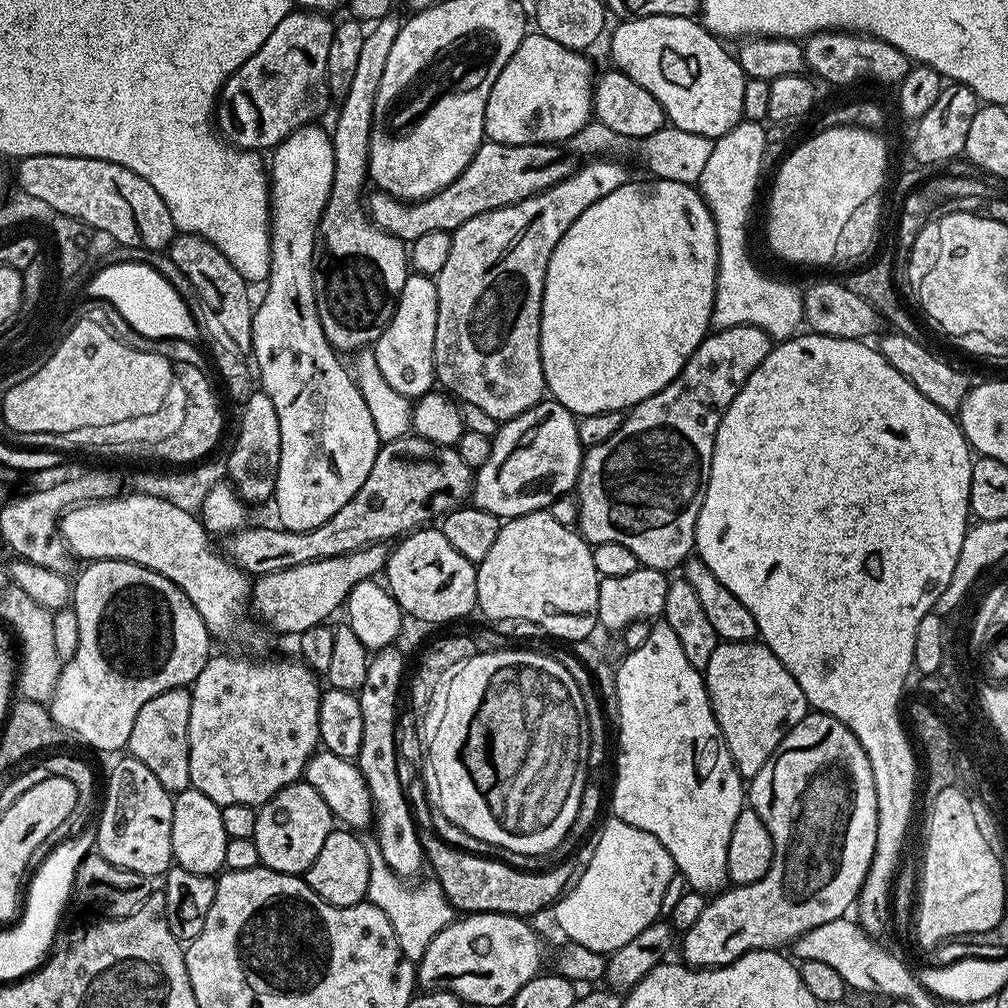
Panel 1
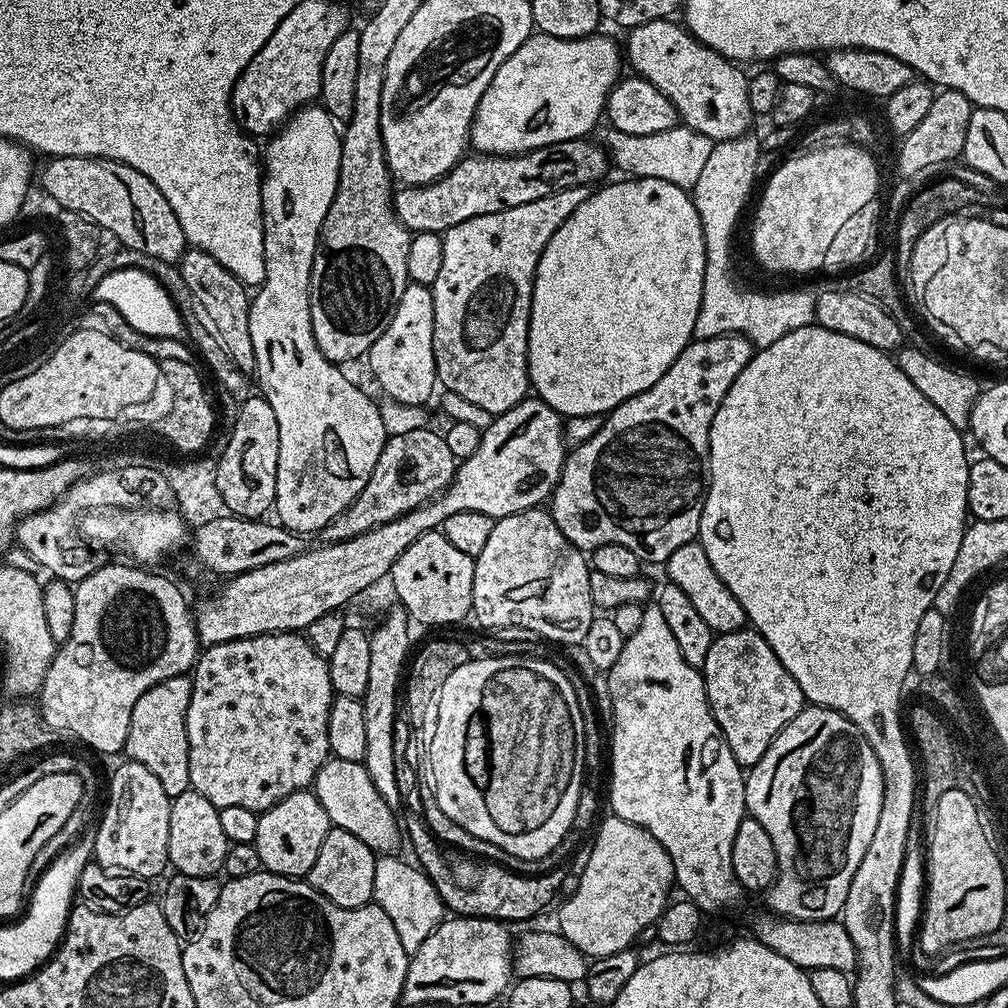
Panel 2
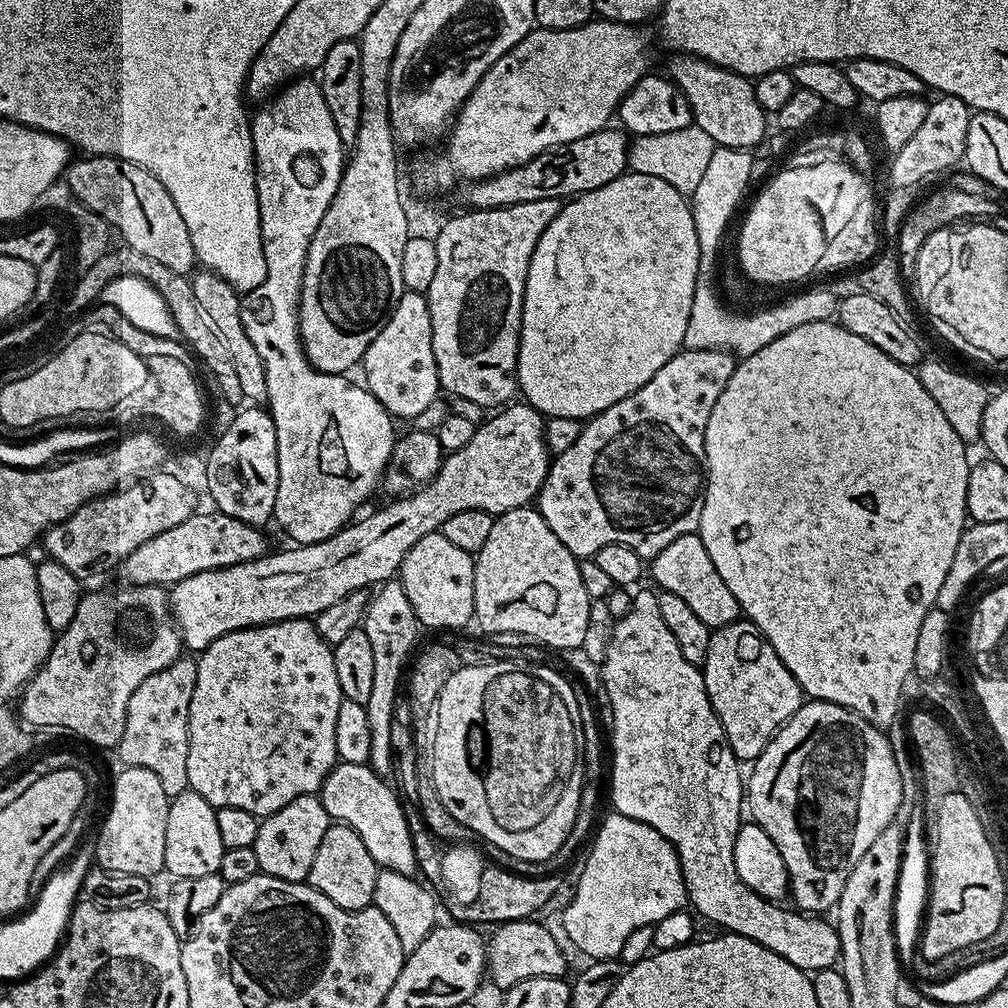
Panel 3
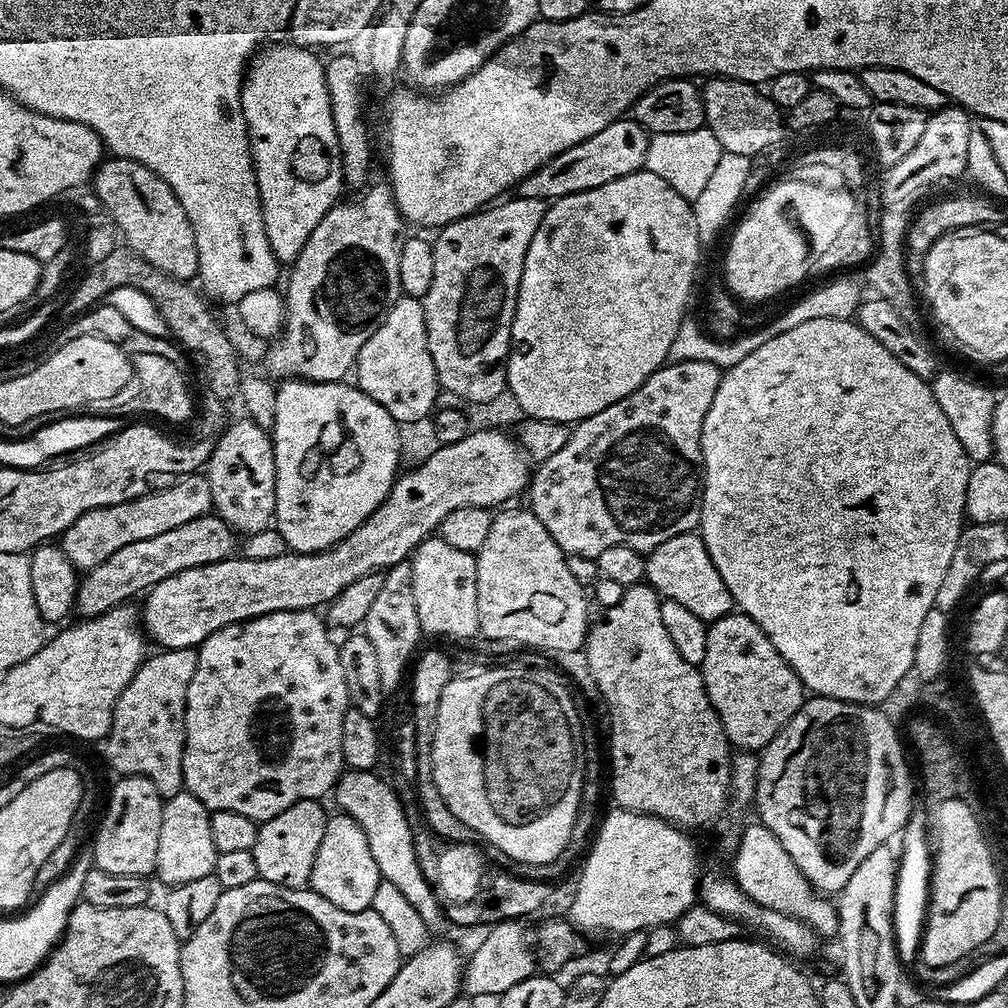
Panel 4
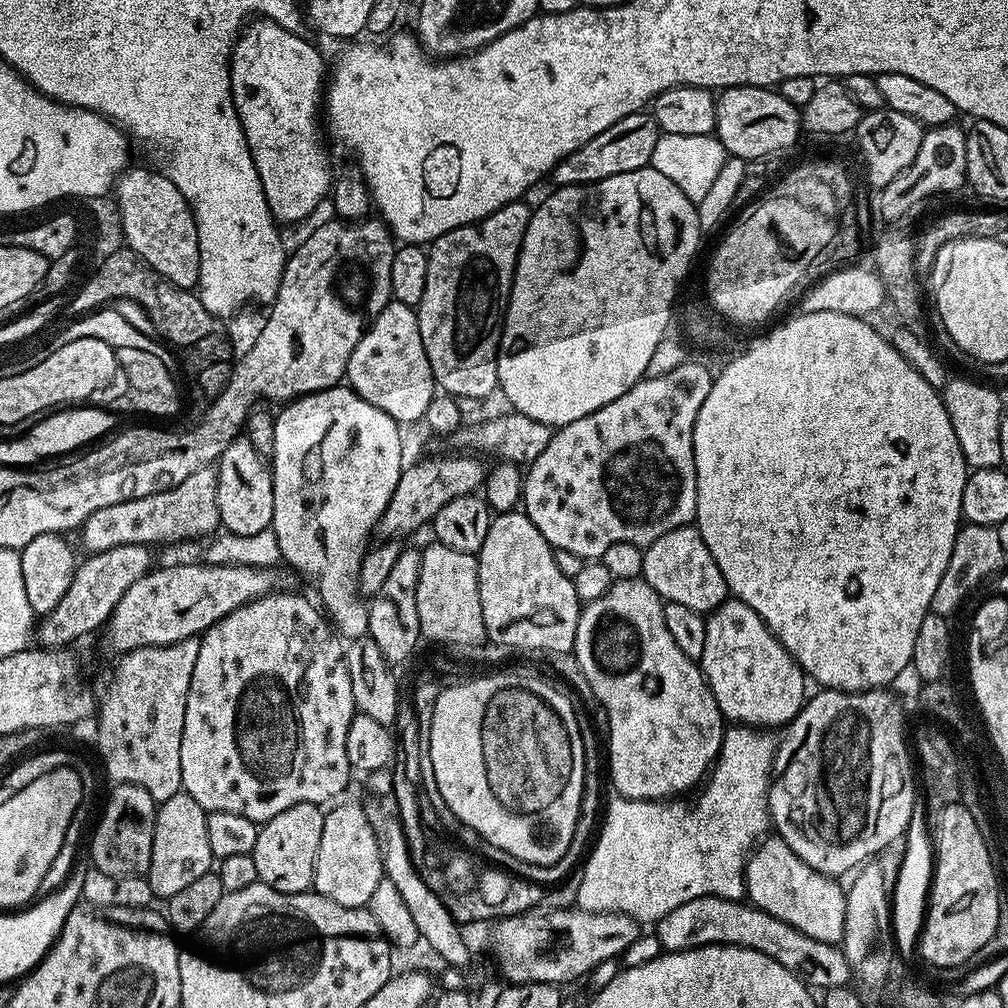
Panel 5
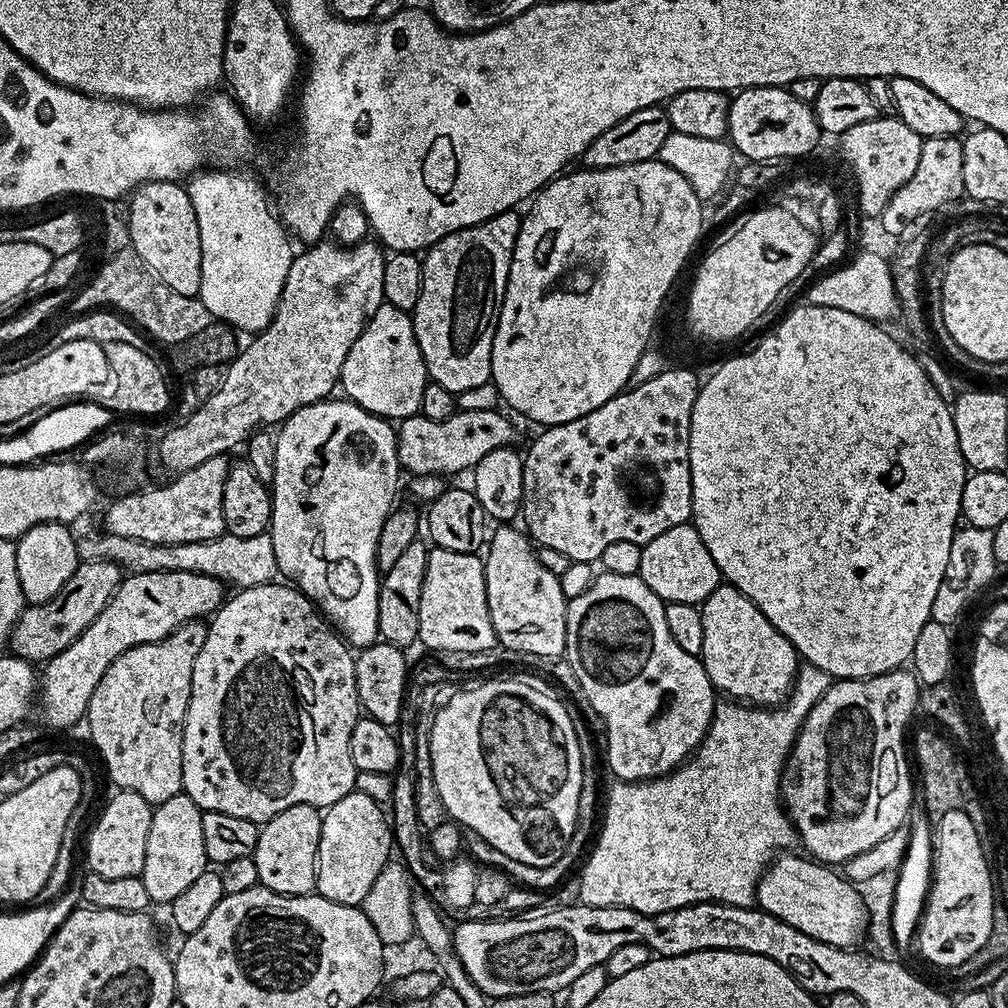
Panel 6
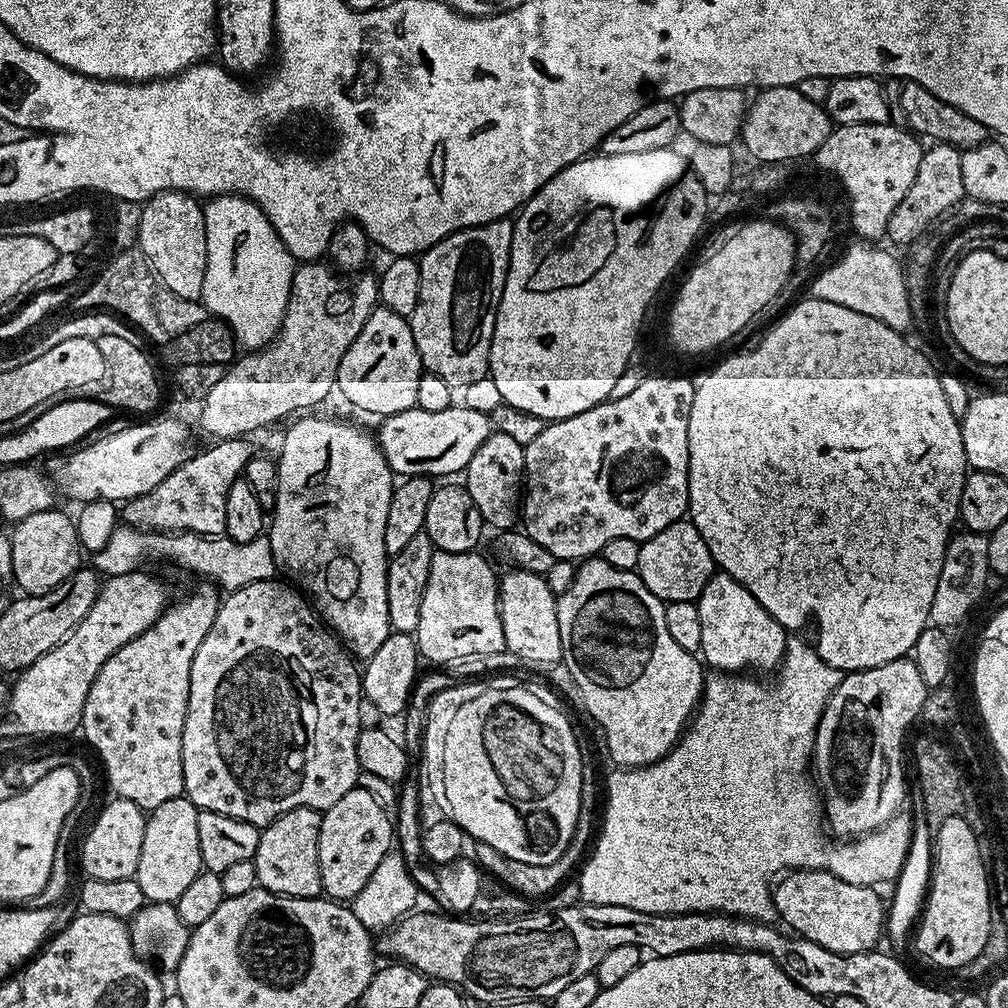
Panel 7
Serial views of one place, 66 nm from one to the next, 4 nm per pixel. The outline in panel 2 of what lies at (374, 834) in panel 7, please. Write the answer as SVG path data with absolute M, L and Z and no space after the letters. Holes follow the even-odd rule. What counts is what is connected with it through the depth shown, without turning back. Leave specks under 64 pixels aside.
M332 826L326 834L326 842L322 842L322 850L318 850L318 858L314 858L314 866L310 866L306 880L330 902L343 908L361 908L364 904L373 903L374 866L377 859L377 853L366 846L362 838L354 838L354 834Z

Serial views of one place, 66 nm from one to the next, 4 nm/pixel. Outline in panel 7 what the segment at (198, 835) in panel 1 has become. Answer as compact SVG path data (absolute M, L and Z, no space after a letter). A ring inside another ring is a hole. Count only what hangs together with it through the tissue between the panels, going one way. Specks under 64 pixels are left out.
M185 795L170 798L162 806L151 809L144 821L142 834L142 854L138 854L138 870L135 880L142 886L145 901L154 904L171 904L175 902L198 878L202 871L200 851L198 850L198 814L201 809L188 801Z

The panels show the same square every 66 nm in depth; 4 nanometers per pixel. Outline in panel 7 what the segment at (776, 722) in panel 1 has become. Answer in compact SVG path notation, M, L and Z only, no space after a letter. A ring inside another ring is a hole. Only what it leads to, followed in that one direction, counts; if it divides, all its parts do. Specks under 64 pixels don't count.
M717 571L712 575L696 605L698 619L702 622L699 655L709 669L712 667L720 674L764 674L760 672L779 669L789 633L730 573Z

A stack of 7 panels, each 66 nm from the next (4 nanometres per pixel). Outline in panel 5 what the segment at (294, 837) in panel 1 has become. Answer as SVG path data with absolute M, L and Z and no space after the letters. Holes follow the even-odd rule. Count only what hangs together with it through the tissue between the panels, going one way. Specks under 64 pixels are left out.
M299 804L290 806L290 810L282 810L274 818L270 818L256 833L256 845L251 853L257 867L257 881L270 886L279 892L306 892L312 888L314 878L314 862L318 858L318 842L322 842L322 822L325 809L319 804Z

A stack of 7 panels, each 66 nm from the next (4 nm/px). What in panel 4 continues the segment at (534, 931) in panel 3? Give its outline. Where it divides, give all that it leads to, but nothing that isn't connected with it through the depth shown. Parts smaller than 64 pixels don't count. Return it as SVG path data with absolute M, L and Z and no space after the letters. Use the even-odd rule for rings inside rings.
M506 920L493 925L484 940L477 946L472 959L467 959L461 971L461 993L473 998L480 996L499 997L500 994L516 986L518 982L535 975L538 961L530 932L521 921Z

